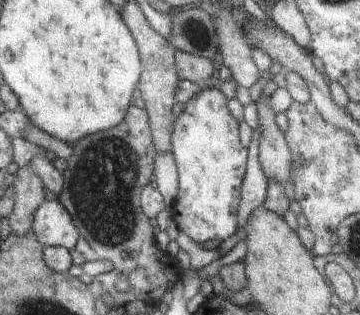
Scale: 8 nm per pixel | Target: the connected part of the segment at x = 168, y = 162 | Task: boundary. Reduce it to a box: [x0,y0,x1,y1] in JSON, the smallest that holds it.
[155,151,179,209]

